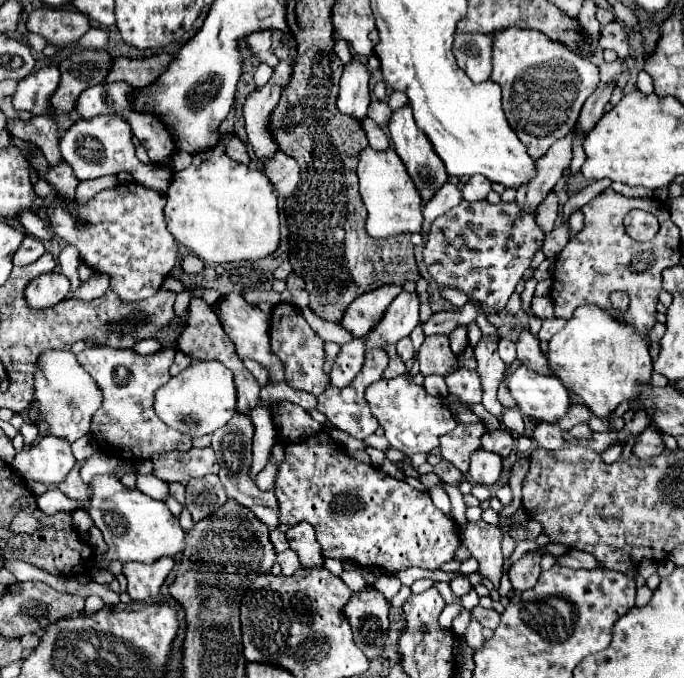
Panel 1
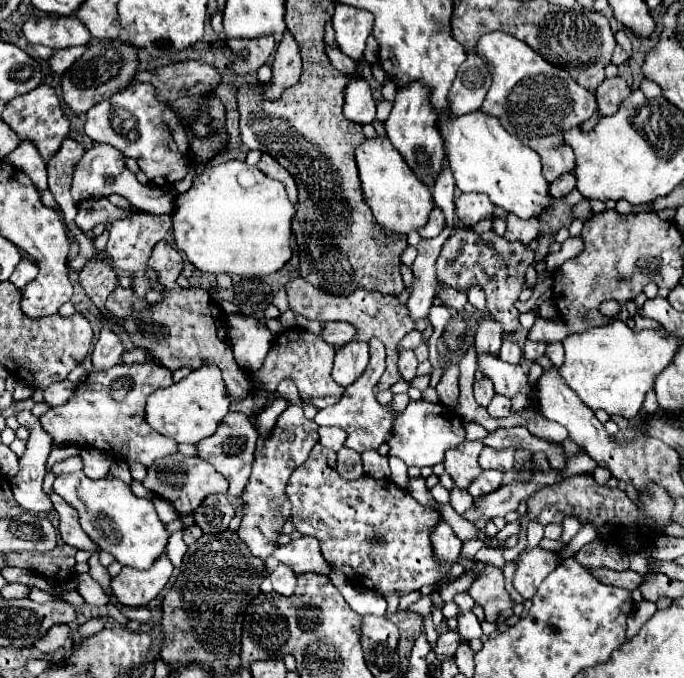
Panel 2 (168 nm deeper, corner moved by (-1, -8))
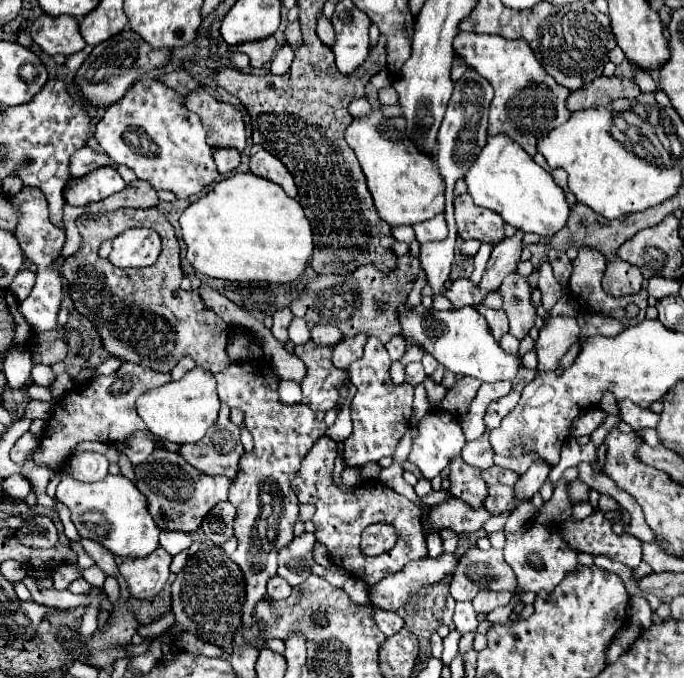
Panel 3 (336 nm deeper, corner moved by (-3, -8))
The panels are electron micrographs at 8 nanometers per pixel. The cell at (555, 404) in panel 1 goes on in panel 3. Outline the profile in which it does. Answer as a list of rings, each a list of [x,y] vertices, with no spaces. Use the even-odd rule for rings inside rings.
[[[422,305],[416,309],[402,307],[400,309],[402,335],[410,341],[418,341],[424,351],[432,353],[438,363],[442,363],[448,371],[456,375],[470,375],[480,381],[496,383],[496,381],[514,381],[520,369],[520,357],[508,355],[494,341],[484,317],[474,307],[450,309],[450,311],[434,311],[424,309]]]

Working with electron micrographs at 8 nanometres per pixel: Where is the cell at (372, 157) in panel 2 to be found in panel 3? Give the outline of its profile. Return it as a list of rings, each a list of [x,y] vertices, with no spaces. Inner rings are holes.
[[[372,109],[368,119],[354,119],[346,129],[346,141],[366,175],[374,207],[380,219],[390,225],[416,225],[444,211],[444,181],[434,161],[416,151],[404,129],[404,117],[384,117],[380,109]],[[386,131],[394,131],[394,139],[388,137]]]

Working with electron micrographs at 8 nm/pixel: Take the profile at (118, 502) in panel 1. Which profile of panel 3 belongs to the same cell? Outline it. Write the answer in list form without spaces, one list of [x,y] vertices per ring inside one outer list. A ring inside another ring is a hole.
[[[62,475],[56,487],[56,499],[60,499],[72,511],[72,523],[82,537],[98,541],[118,557],[142,559],[160,547],[160,529],[156,529],[156,523],[148,513],[144,495],[132,481],[122,475],[108,475],[106,479],[96,483],[82,483]]]

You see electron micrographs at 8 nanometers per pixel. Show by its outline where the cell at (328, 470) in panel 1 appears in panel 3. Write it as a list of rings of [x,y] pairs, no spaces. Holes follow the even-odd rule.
[[[322,437],[304,457],[300,471],[292,481],[292,489],[300,505],[312,503],[316,507],[316,513],[312,517],[312,523],[316,527],[314,535],[328,549],[330,561],[342,567],[352,577],[362,579],[366,585],[374,587],[386,575],[402,571],[406,563],[416,559],[426,559],[428,551],[426,551],[426,541],[420,525],[420,515],[422,515],[420,509],[410,499],[398,495],[394,489],[386,487],[380,481],[358,485],[354,491],[342,491],[334,483],[334,475],[332,475],[336,455],[338,455],[338,445],[332,439]],[[372,523],[390,523],[394,525],[398,535],[396,545],[378,557],[366,557],[360,551],[360,533]]]

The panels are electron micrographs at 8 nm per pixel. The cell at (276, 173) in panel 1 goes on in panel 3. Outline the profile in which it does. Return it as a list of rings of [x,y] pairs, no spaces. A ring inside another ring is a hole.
[[[260,149],[256,155],[252,155],[250,171],[258,177],[264,177],[264,179],[270,179],[270,181],[278,183],[290,197],[296,197],[296,185],[294,185],[294,179],[290,175],[290,171],[268,151]]]

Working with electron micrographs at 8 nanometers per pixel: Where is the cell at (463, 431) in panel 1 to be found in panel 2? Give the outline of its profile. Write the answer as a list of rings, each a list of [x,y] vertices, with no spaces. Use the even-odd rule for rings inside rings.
[[[464,441],[462,445],[446,451],[444,467],[458,489],[468,489],[470,483],[482,473],[478,465],[478,455],[482,449],[482,441]]]

